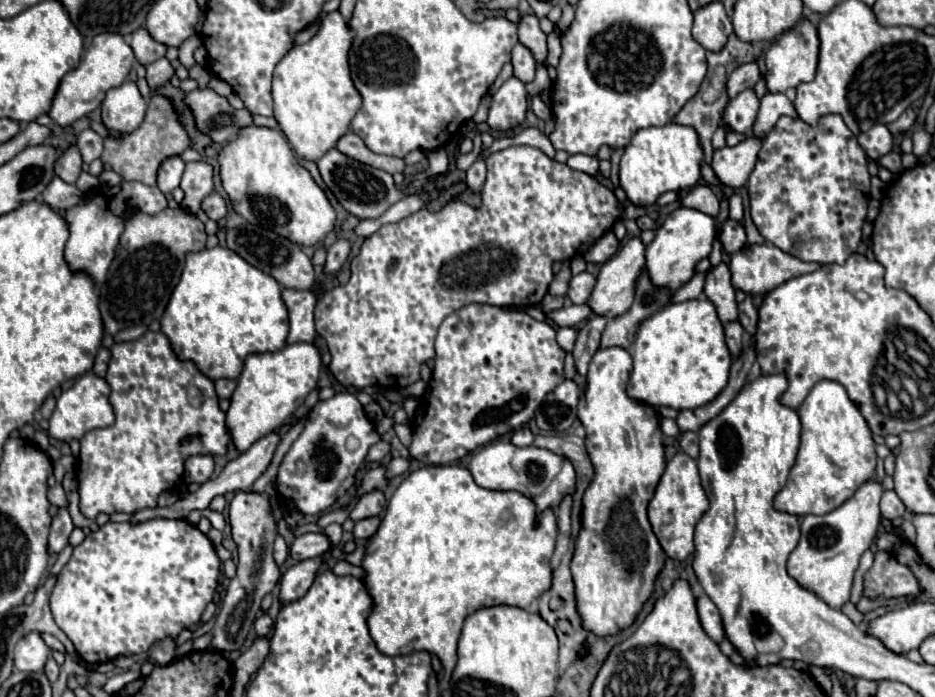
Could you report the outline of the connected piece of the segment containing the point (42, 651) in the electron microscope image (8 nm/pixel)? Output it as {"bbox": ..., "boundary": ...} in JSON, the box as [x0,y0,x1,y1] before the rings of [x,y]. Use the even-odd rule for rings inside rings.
{"bbox":[14,633,48,671],"boundary":[[[38,633],[24,635],[14,651],[14,665],[20,671],[42,671],[48,659],[48,647]]]}

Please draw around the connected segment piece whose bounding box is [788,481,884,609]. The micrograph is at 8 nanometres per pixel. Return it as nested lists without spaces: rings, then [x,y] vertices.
[[[866,481],[854,497],[850,497],[844,505],[838,509],[826,513],[826,515],[806,515],[804,517],[804,529],[800,525],[802,537],[798,547],[792,551],[788,559],[788,575],[796,579],[804,589],[816,593],[824,603],[828,603],[832,609],[840,609],[844,603],[850,601],[850,589],[852,589],[852,579],[854,571],[858,569],[858,561],[866,549],[870,549],[876,543],[878,537],[878,527],[880,527],[880,497],[884,493],[882,483],[878,481]]]

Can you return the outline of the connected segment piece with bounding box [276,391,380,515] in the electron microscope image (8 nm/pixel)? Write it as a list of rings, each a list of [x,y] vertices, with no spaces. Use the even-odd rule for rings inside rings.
[[[342,391],[326,401],[318,401],[308,415],[304,431],[292,443],[290,451],[280,463],[276,487],[280,495],[290,499],[304,515],[316,515],[332,507],[354,485],[354,475],[360,463],[364,461],[370,445],[378,441],[380,435],[366,419],[364,407],[356,399],[356,395]],[[298,459],[306,463],[308,471],[296,471]]]

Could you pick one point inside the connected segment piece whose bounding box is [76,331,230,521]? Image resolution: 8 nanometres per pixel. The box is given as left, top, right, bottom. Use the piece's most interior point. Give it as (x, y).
(126, 466)

